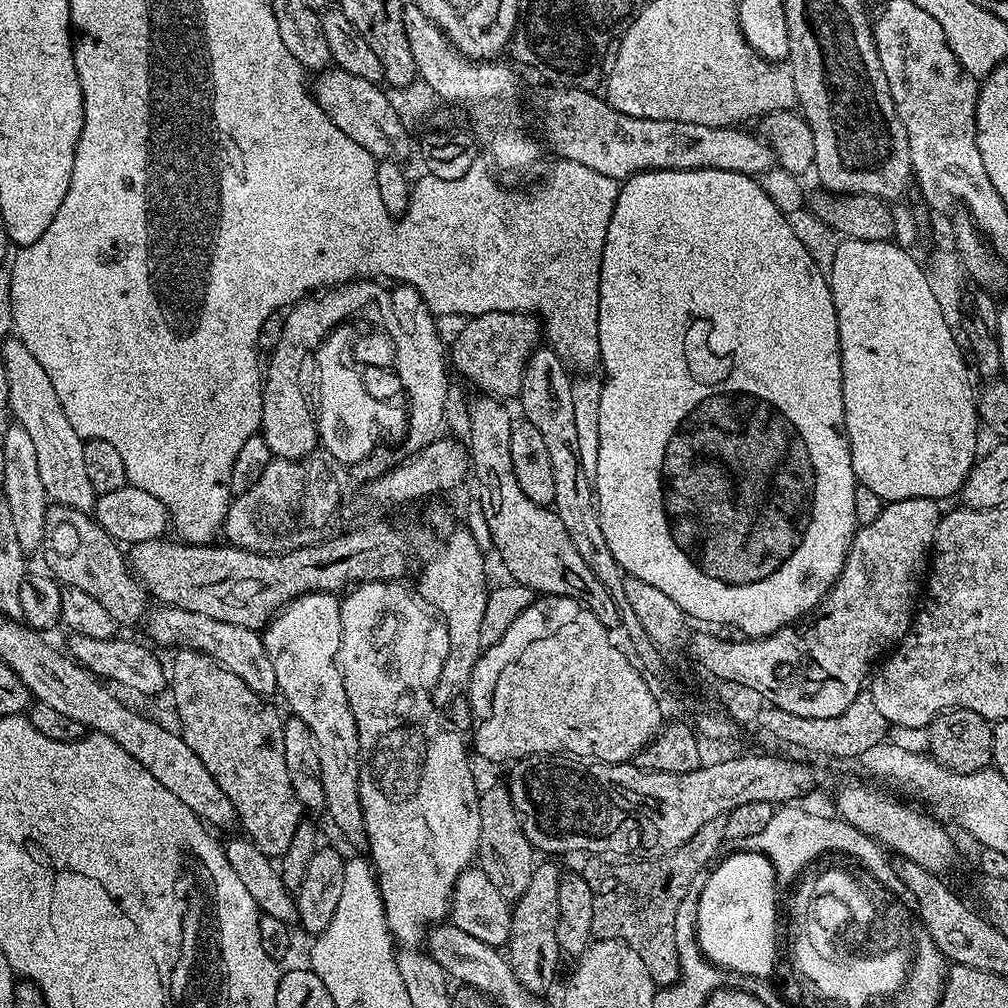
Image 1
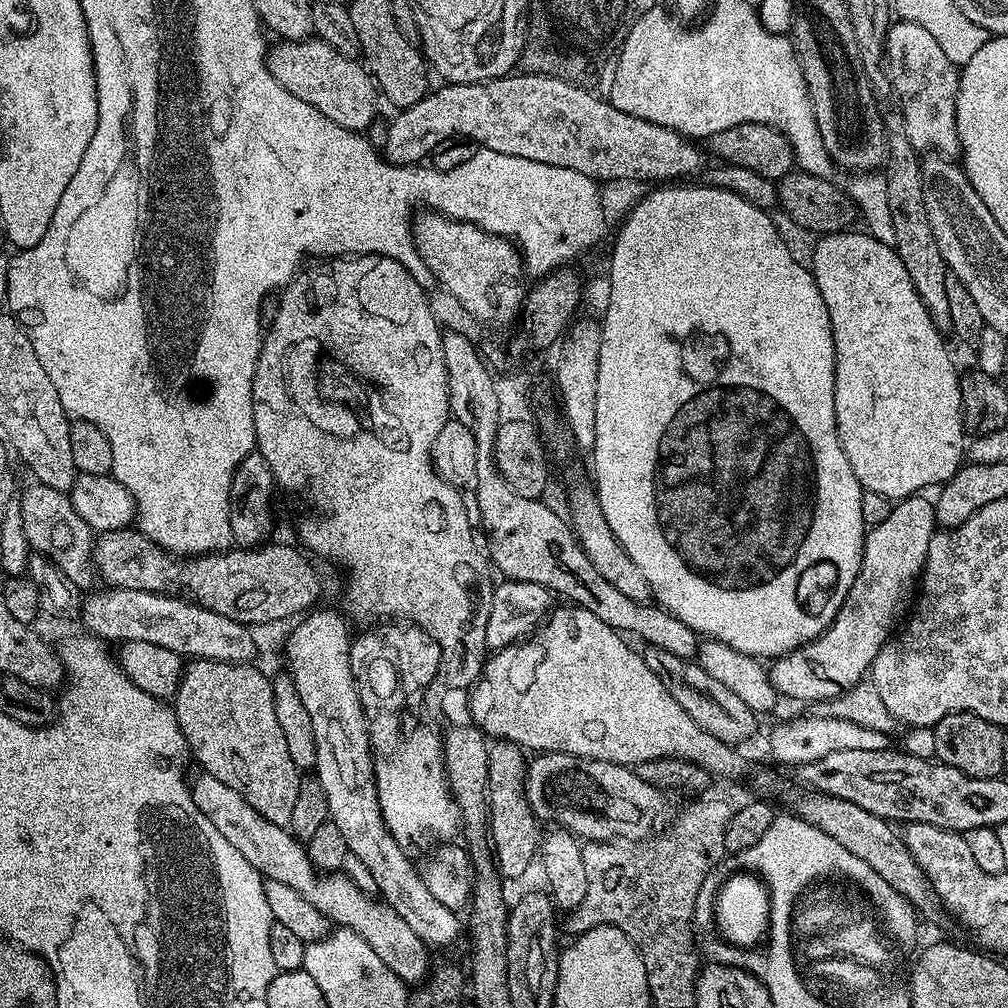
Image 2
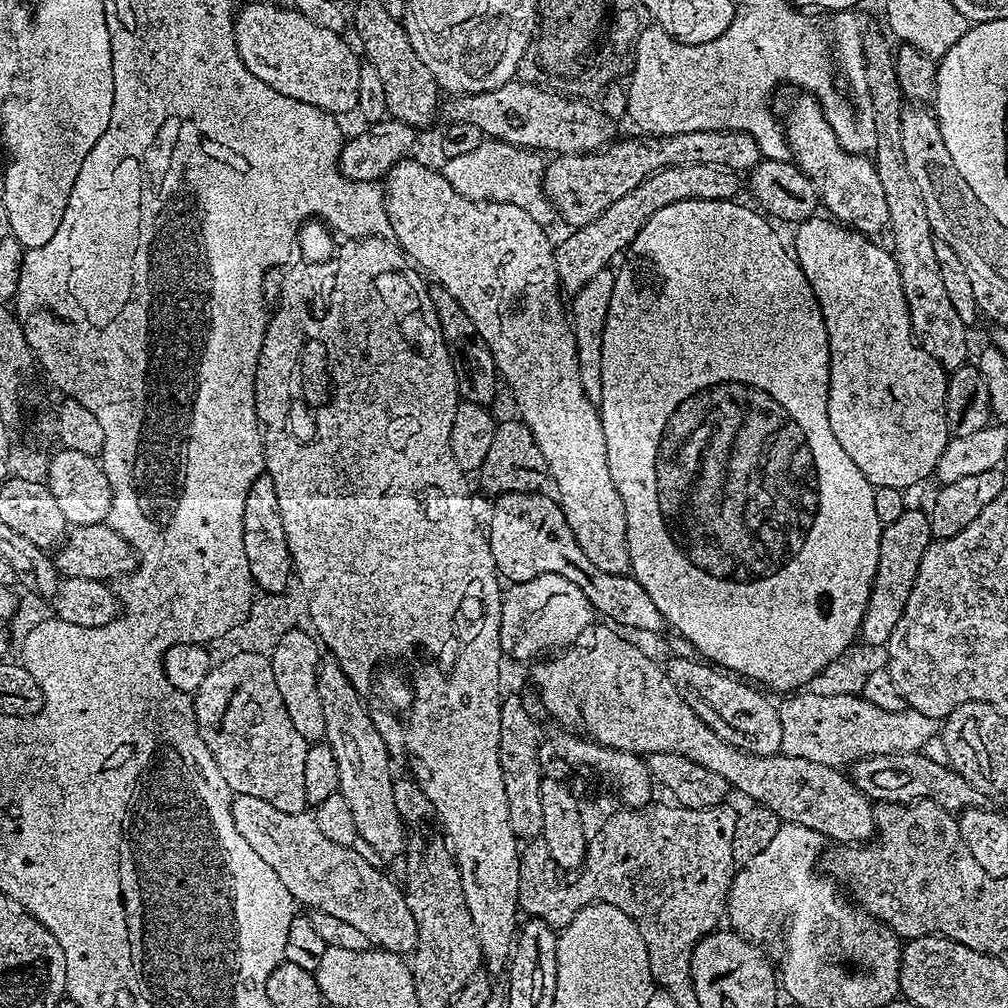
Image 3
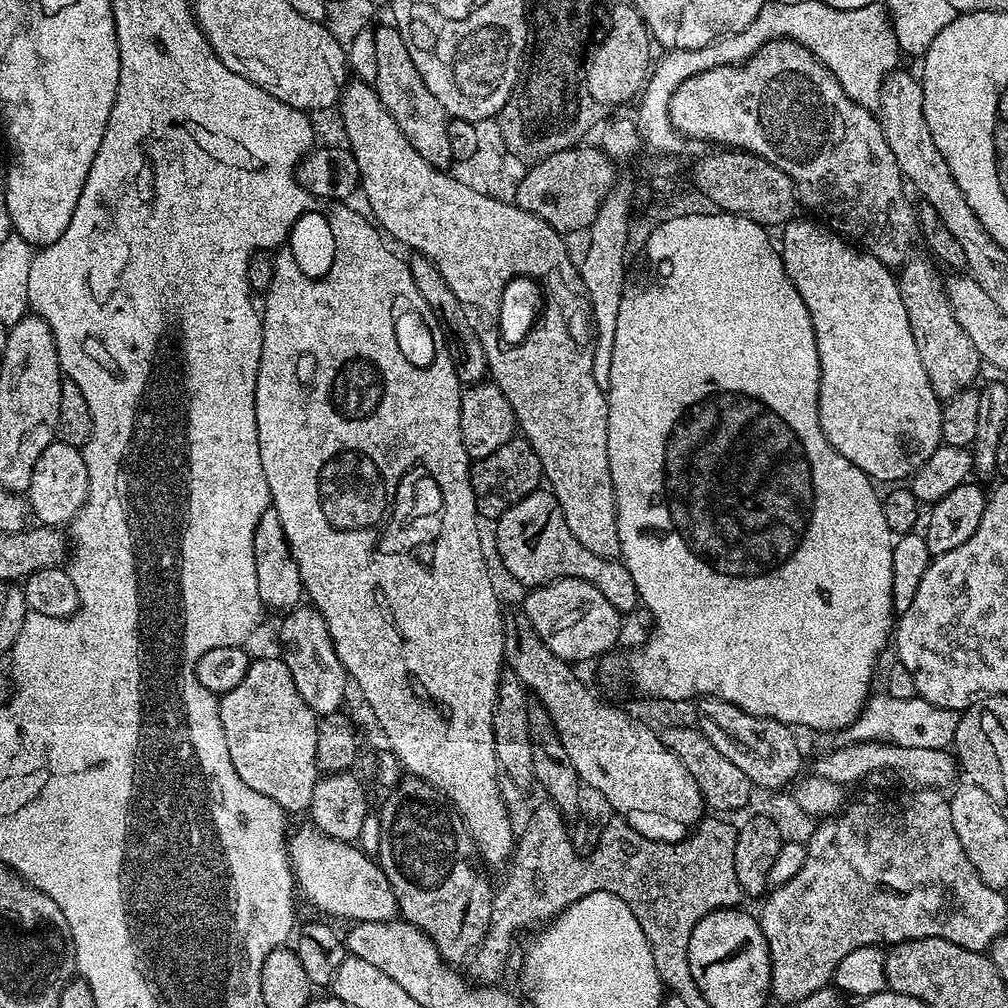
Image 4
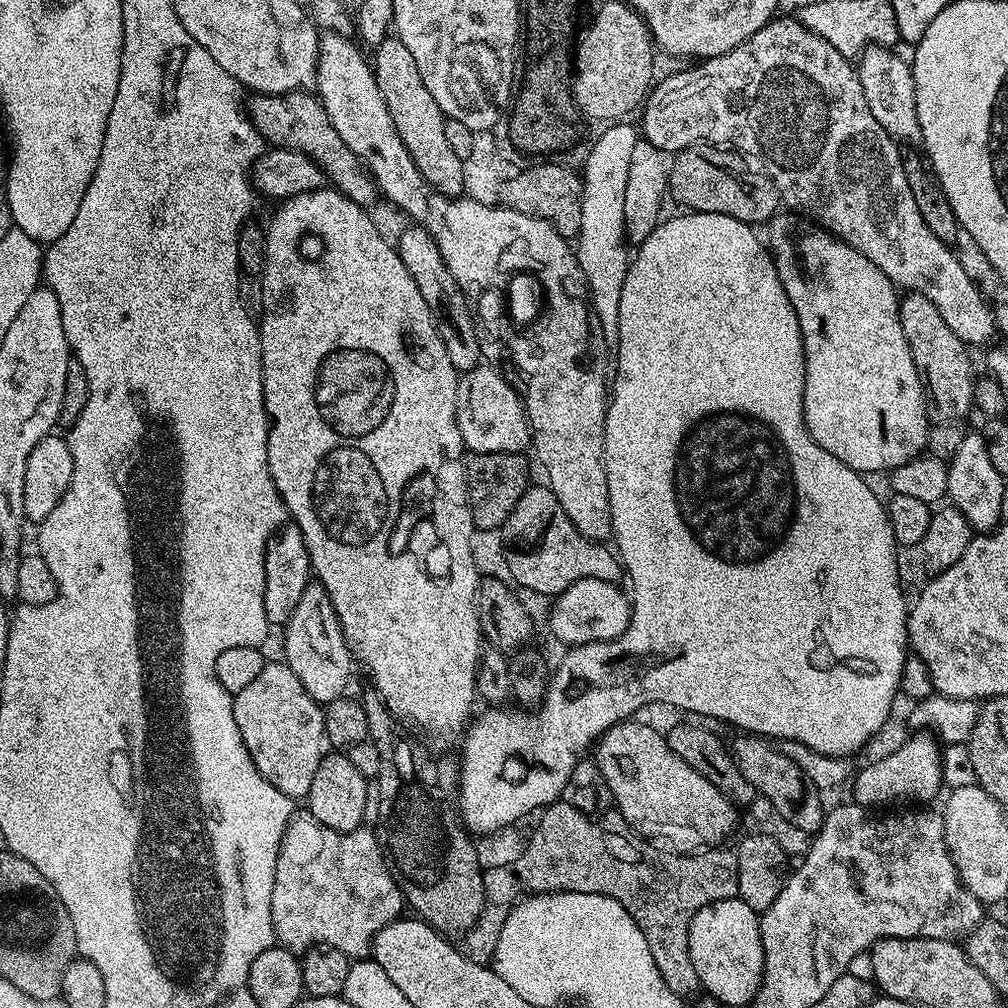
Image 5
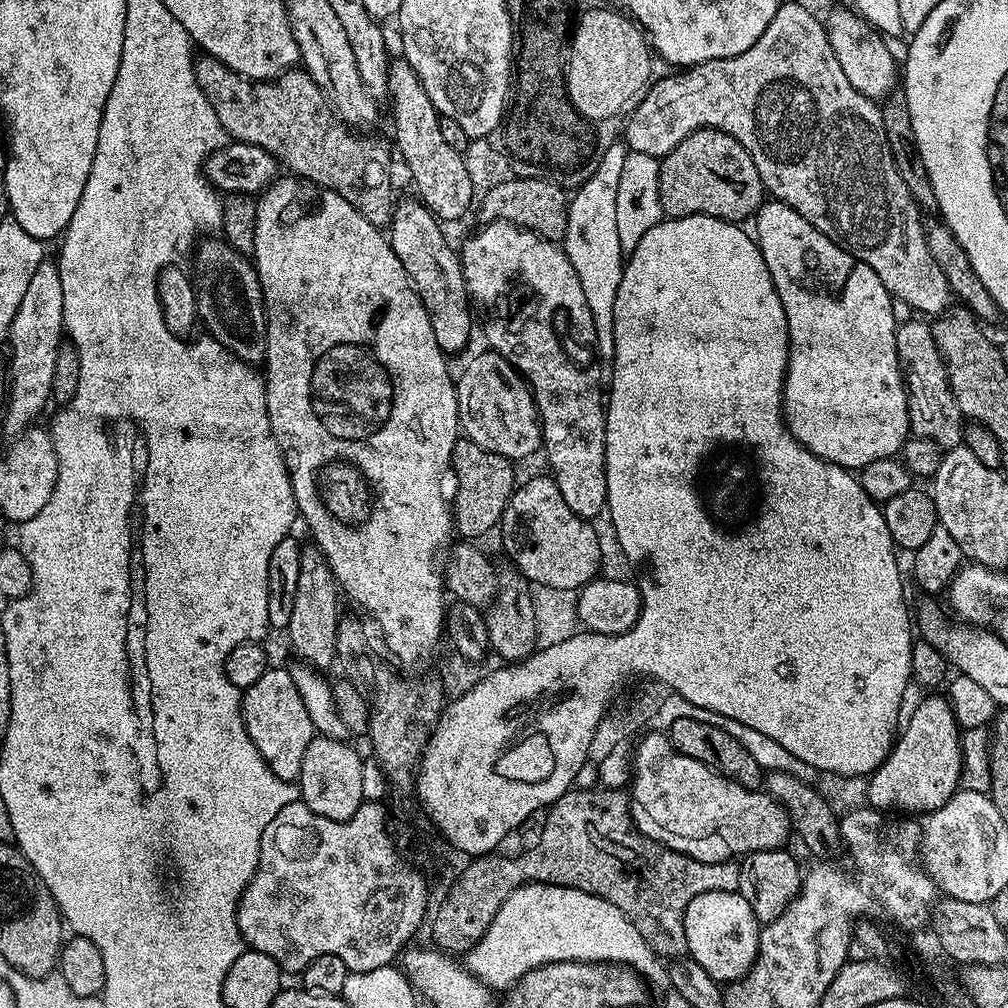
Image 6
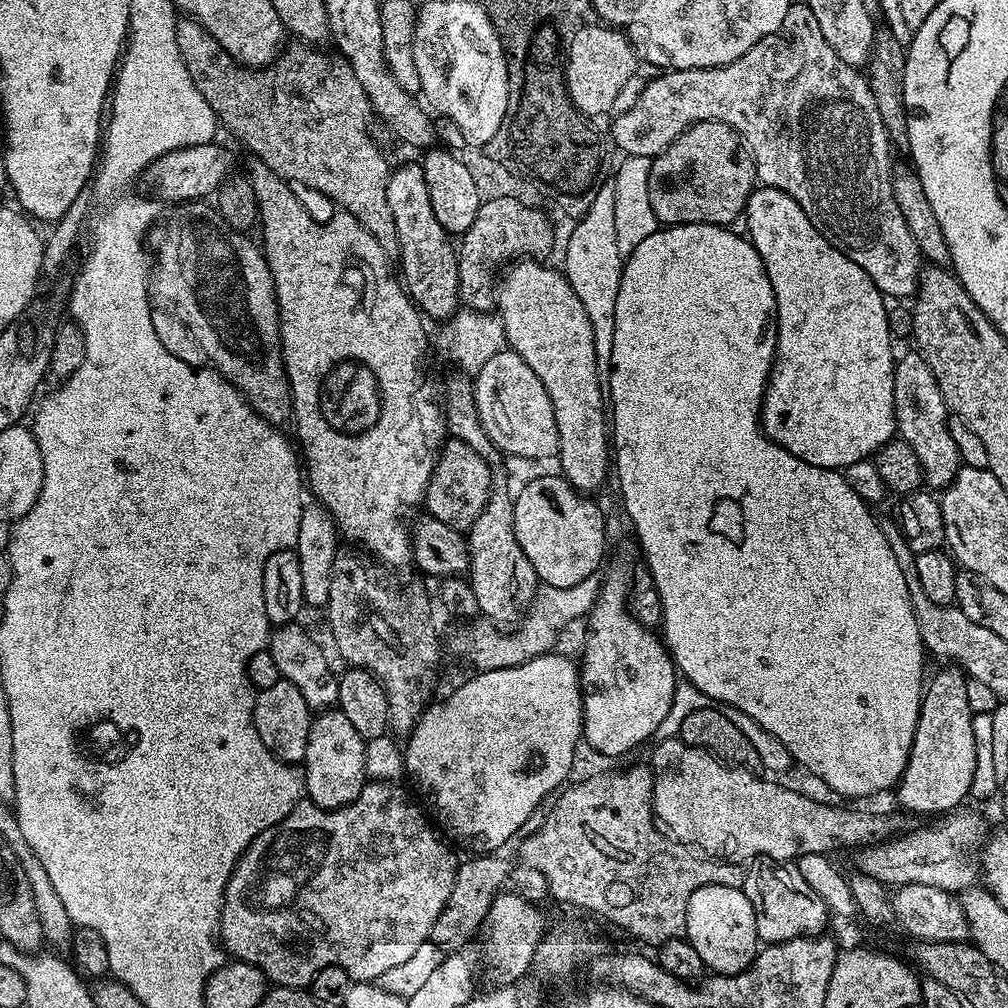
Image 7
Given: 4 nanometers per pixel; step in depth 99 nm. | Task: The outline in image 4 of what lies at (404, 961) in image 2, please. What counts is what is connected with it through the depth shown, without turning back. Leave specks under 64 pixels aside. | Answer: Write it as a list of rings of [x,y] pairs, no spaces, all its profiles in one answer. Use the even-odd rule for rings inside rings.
[[[312,824],[291,833],[286,843],[295,883],[318,909],[355,923],[388,921],[397,917],[399,908],[389,880],[379,863],[357,845],[332,839]]]

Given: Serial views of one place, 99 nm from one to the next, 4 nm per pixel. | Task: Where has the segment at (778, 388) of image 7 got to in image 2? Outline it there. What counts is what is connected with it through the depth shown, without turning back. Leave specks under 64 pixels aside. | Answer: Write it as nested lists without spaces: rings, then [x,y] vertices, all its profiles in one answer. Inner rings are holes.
[[[845,230],[845,231],[843,231],[843,232],[829,232],[829,233],[827,233],[827,234],[824,234],[824,235],[821,235],[821,236],[820,236],[820,237],[819,237],[819,239],[817,239],[817,240],[820,240],[820,241],[818,241],[818,242],[817,242],[817,244],[816,244],[816,249],[814,249],[814,250],[813,250],[813,252],[812,252],[812,264],[811,264],[811,263],[810,263],[810,271],[811,271],[811,273],[812,273],[812,276],[813,276],[813,278],[814,278],[814,279],[815,279],[815,280],[816,280],[816,282],[817,282],[817,286],[818,286],[818,290],[820,290],[820,291],[821,291],[821,294],[822,294],[822,299],[823,299],[823,301],[824,301],[824,303],[825,303],[825,304],[826,304],[826,310],[828,310],[828,311],[829,311],[829,318],[830,318],[830,326],[831,326],[831,327],[832,327],[832,332],[833,332],[833,348],[834,348],[834,350],[835,350],[835,351],[836,351],[836,369],[835,369],[835,370],[834,370],[834,414],[835,414],[835,415],[836,415],[836,426],[837,426],[837,436],[838,436],[838,438],[839,438],[839,439],[840,439],[840,444],[841,444],[841,448],[842,448],[842,450],[843,450],[843,451],[844,451],[844,452],[845,452],[845,456],[846,456],[846,460],[847,460],[847,462],[849,462],[849,464],[850,464],[850,469],[852,469],[852,471],[853,471],[853,472],[854,472],[854,476],[855,476],[855,478],[856,478],[856,479],[857,479],[857,480],[858,480],[858,482],[859,482],[859,483],[860,483],[860,485],[861,485],[861,487],[862,487],[862,488],[863,488],[863,489],[864,489],[864,490],[865,490],[865,489],[879,489],[879,488],[881,488],[881,489],[883,489],[883,492],[882,492],[882,493],[883,493],[883,494],[884,494],[884,496],[885,496],[885,497],[886,497],[886,498],[887,498],[887,499],[888,499],[888,500],[890,500],[890,501],[891,501],[891,502],[899,502],[899,501],[901,501],[901,500],[903,500],[903,499],[904,499],[904,497],[905,497],[905,495],[906,495],[906,492],[905,492],[905,490],[908,490],[908,489],[904,489],[904,490],[902,490],[902,489],[900,489],[900,488],[908,488],[908,487],[910,487],[910,486],[911,486],[911,484],[912,484],[912,480],[913,480],[913,482],[914,482],[914,483],[916,483],[916,484],[917,484],[917,486],[918,486],[918,487],[920,487],[920,488],[917,488],[917,489],[920,489],[920,490],[928,490],[928,489],[924,489],[924,488],[932,488],[932,487],[934,487],[934,488],[933,488],[933,489],[935,489],[935,488],[936,488],[936,487],[937,487],[937,486],[943,486],[943,485],[944,485],[944,484],[945,484],[945,483],[947,483],[947,482],[948,482],[948,480],[949,480],[949,479],[951,479],[951,477],[952,477],[952,476],[953,476],[953,475],[955,475],[955,473],[956,473],[956,472],[957,472],[957,471],[959,471],[959,469],[960,469],[960,468],[961,468],[961,467],[962,467],[962,465],[963,465],[963,464],[964,464],[964,463],[965,463],[965,460],[966,460],[966,433],[965,433],[965,430],[964,430],[964,416],[963,416],[963,415],[961,415],[961,413],[960,413],[960,410],[959,410],[959,407],[958,407],[958,392],[957,392],[957,388],[958,388],[958,385],[959,385],[959,382],[960,382],[960,378],[961,378],[961,373],[960,373],[960,372],[959,372],[959,371],[957,371],[957,372],[952,372],[952,371],[954,371],[954,370],[955,370],[955,368],[956,368],[956,364],[955,364],[955,362],[954,362],[954,361],[952,361],[952,356],[951,356],[951,354],[950,354],[950,353],[948,353],[948,348],[947,348],[947,346],[946,346],[946,345],[944,345],[944,340],[943,340],[943,338],[942,338],[942,337],[940,337],[940,336],[943,336],[943,335],[942,335],[942,334],[941,334],[941,331],[940,331],[940,330],[939,330],[939,329],[938,329],[938,328],[937,328],[937,327],[936,327],[936,324],[935,324],[935,323],[933,323],[933,321],[932,321],[932,320],[931,320],[931,319],[930,319],[930,318],[929,318],[929,314],[928,314],[928,311],[927,311],[927,310],[926,310],[926,308],[925,308],[925,307],[924,307],[924,306],[922,306],[922,300],[921,300],[921,299],[920,299],[920,298],[918,298],[918,292],[917,292],[917,291],[916,291],[916,290],[914,290],[914,284],[913,284],[913,283],[912,283],[912,282],[910,282],[910,274],[906,274],[906,266],[902,266],[902,258],[901,258],[901,257],[900,257],[900,256],[899,256],[899,254],[897,254],[897,252],[896,252],[896,249],[895,249],[895,248],[893,248],[893,247],[892,247],[892,245],[891,245],[891,244],[890,244],[890,243],[888,243],[888,242],[885,242],[885,241],[884,241],[884,240],[883,240],[883,239],[880,239],[880,238],[878,238],[878,239],[879,239],[879,240],[875,240],[875,238],[874,238],[874,237],[872,237],[872,236],[867,236],[867,234],[866,234],[866,233],[864,233],[864,232],[856,232],[856,231],[857,231],[857,230]],[[904,420],[940,420],[940,421],[938,421],[938,422],[937,422],[937,424],[907,424],[907,422],[906,422],[906,421],[904,421]]]

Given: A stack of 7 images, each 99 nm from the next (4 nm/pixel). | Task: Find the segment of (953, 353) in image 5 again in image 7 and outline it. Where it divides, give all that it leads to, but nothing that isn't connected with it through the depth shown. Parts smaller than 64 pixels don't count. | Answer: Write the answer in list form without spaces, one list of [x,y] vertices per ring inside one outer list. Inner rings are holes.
[[[911,350],[896,360],[894,370],[894,414],[899,439],[905,440],[918,454],[918,462],[924,471],[924,484],[932,490],[943,490],[951,485],[957,470],[962,467],[958,446],[950,438],[948,404],[938,390],[938,382],[919,351]]]

